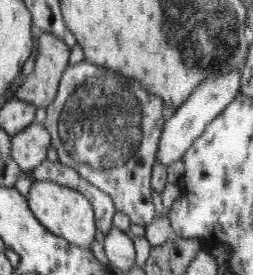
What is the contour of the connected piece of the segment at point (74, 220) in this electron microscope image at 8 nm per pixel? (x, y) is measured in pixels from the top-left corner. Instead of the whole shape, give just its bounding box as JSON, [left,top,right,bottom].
[26,180,95,249]

